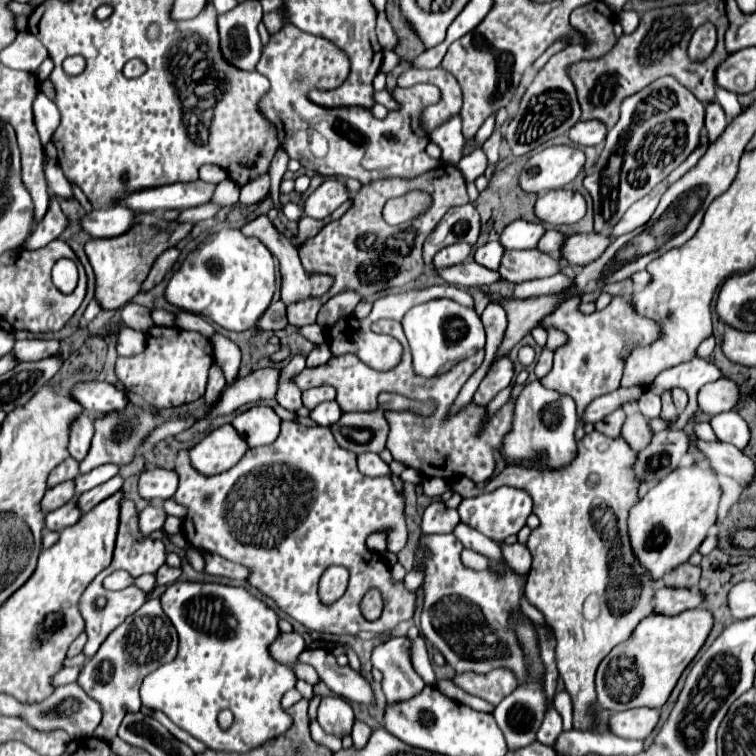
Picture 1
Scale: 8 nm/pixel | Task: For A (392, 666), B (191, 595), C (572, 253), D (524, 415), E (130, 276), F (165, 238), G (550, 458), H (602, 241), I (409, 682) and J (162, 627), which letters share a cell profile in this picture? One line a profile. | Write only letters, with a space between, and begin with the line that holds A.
A I
B
C H
D G
E F
J

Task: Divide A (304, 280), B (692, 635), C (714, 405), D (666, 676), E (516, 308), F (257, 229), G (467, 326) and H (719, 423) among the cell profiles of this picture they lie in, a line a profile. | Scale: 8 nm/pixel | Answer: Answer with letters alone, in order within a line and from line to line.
A F
B D
C
E
G
H

